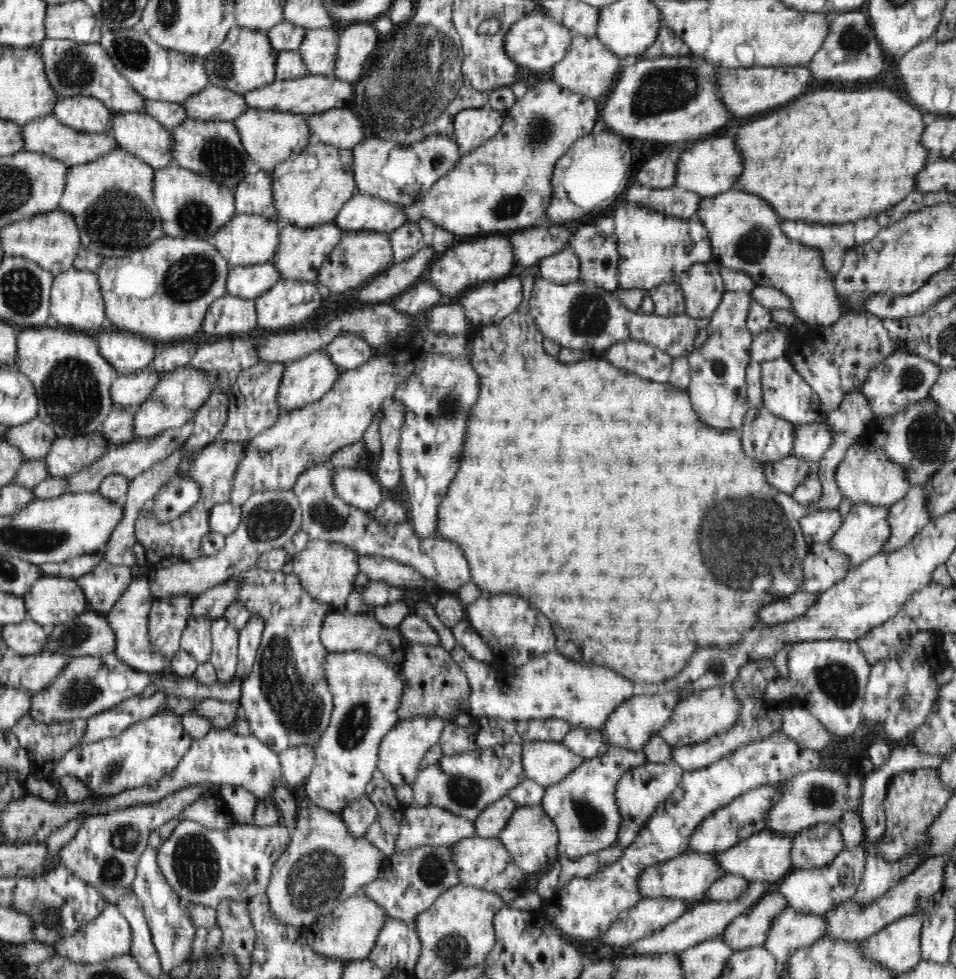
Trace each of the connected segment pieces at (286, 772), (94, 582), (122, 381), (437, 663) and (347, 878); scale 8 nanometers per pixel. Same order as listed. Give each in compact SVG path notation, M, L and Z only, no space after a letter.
M308 744L291 746L278 753L282 765L282 778L287 788L304 785L315 763L315 747Z
M103 561L94 566L92 572L76 580L82 588L90 610L106 614L114 608L132 583L133 575L129 568L110 565Z
M144 368L126 375L115 375L110 386L110 397L113 406L122 408L122 411L133 411L138 408L160 379L158 371Z
M409 643L403 664L405 687L398 706L398 721L427 714L445 719L470 713L470 685L465 672L441 645Z
M309 804L300 810L290 844L276 860L268 880L266 894L273 920L305 930L319 916L330 914L360 888L376 880L385 863L387 858L383 852L365 836L352 835L339 813Z

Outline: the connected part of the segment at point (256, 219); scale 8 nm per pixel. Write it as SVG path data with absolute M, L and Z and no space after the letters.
M234 215L232 220L217 229L211 242L230 266L247 267L272 261L277 241L280 240L280 230L277 221L260 215Z

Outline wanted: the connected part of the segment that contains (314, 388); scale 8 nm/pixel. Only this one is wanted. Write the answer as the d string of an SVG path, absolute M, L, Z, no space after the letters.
M324 348L315 350L310 355L286 365L280 376L280 384L277 385L276 404L283 412L304 408L307 404L320 400L342 374L342 369L334 365Z

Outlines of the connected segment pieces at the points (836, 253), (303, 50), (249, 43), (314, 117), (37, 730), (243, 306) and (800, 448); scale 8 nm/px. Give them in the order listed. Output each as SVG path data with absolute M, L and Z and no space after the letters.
M782 220L784 234L800 244L817 248L829 276L835 277L848 249L856 245L853 223L835 225L810 224L797 220Z
M312 28L305 33L297 50L305 71L312 76L331 76L339 46L339 29Z
M239 26L232 28L223 44L204 59L208 84L242 95L254 88L260 88L261 85L272 84L276 79L277 54L270 45L266 32L252 31Z
M347 107L306 115L306 121L311 141L339 149L351 150L368 136L364 124Z
M28 713L20 718L10 730L17 736L23 755L28 757L30 773L39 778L45 778L49 782L55 775L54 770L58 762L70 749L77 748L78 744L82 742L82 738L86 736L86 732L88 732L86 719L83 718L46 725L46 723L40 723L36 719L32 719Z
M225 294L208 308L204 318L204 334L232 338L252 332L258 323L254 300Z
M825 418L819 423L794 425L791 455L801 462L818 463L832 446L832 429L824 422Z

